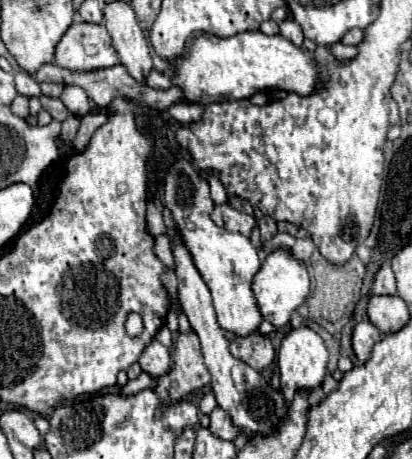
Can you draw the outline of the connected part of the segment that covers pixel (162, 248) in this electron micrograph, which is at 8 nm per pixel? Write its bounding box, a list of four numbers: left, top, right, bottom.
[154,234,174,268]

